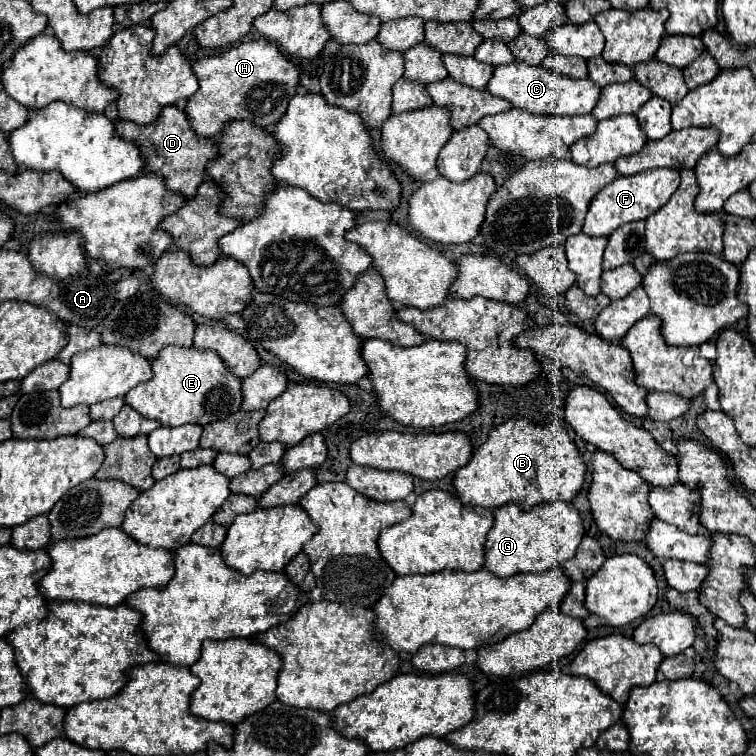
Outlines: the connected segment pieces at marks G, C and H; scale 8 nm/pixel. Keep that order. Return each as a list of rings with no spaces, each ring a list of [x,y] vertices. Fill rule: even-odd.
[[[550,501],[540,503],[530,511],[522,511],[516,503],[510,503],[494,509],[494,525],[484,543],[484,569],[498,577],[510,577],[516,573],[544,573],[554,565],[568,561],[576,553],[582,537],[582,519],[572,503]]]
[[[514,61],[508,65],[494,67],[494,73],[488,81],[488,93],[506,99],[516,109],[524,109],[534,115],[586,115],[598,101],[600,87],[590,79],[570,79],[556,71],[548,71],[544,67],[532,67],[522,61]]]
[[[266,39],[246,41],[222,55],[204,57],[194,63],[198,77],[198,91],[186,101],[186,115],[190,127],[200,137],[218,137],[226,121],[248,119],[256,127],[268,129],[282,117],[288,101],[296,95],[300,71],[278,51],[276,43]]]

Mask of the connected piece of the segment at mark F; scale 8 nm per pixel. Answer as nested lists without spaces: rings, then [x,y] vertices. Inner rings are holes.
[[[664,167],[630,177],[618,177],[612,183],[608,183],[600,193],[596,193],[596,197],[590,201],[582,231],[588,235],[608,237],[616,227],[624,223],[646,219],[648,215],[652,215],[654,211],[658,211],[662,205],[668,203],[670,195],[678,189],[678,185],[680,185],[678,169],[664,169]]]

